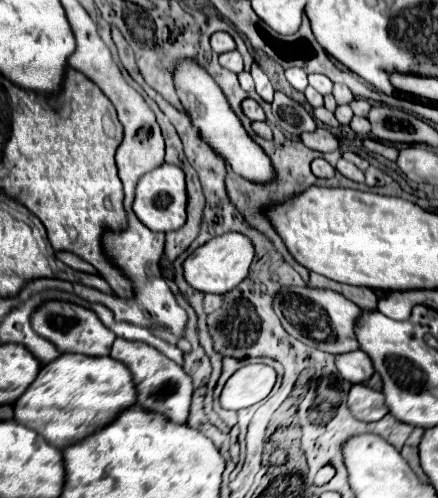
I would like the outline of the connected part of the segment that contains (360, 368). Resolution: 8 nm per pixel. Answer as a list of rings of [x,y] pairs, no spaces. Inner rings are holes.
[[[356,350],[356,352],[348,352],[342,356],[336,356],[336,368],[340,372],[340,376],[352,384],[356,382],[366,382],[372,374],[372,360],[368,358],[366,352]]]

